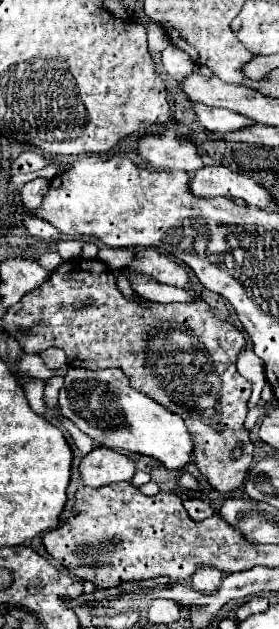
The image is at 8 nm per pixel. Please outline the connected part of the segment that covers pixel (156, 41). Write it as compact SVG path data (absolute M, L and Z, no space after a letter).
M146 21L144 25L146 25L146 29L148 29L148 49L150 49L152 53L162 53L162 51L170 45L168 33L166 33L160 25L154 25L152 21Z

